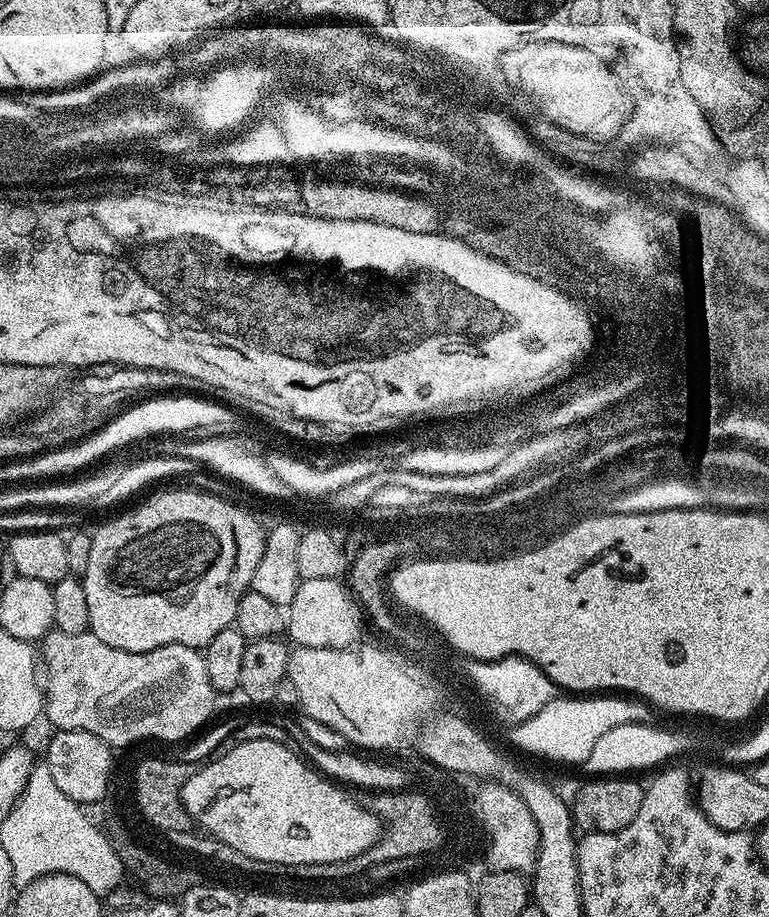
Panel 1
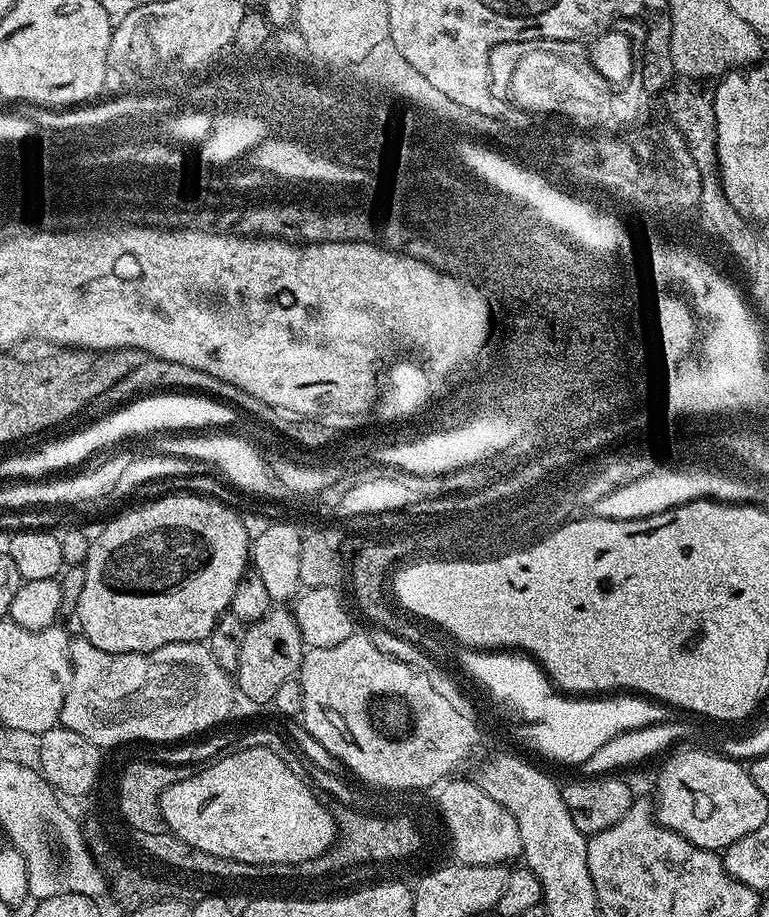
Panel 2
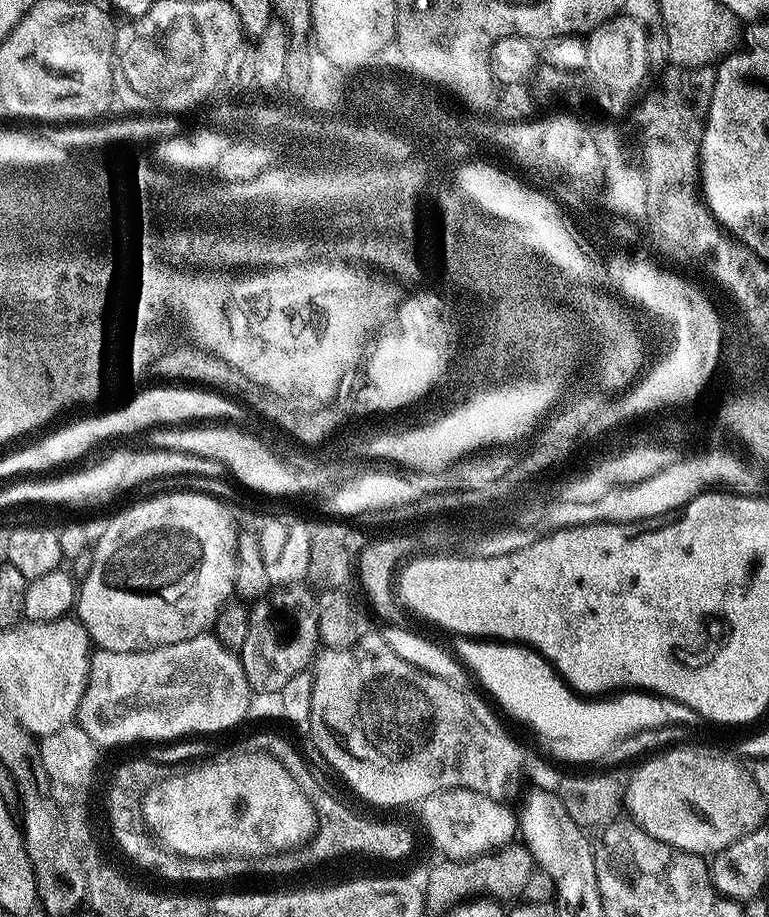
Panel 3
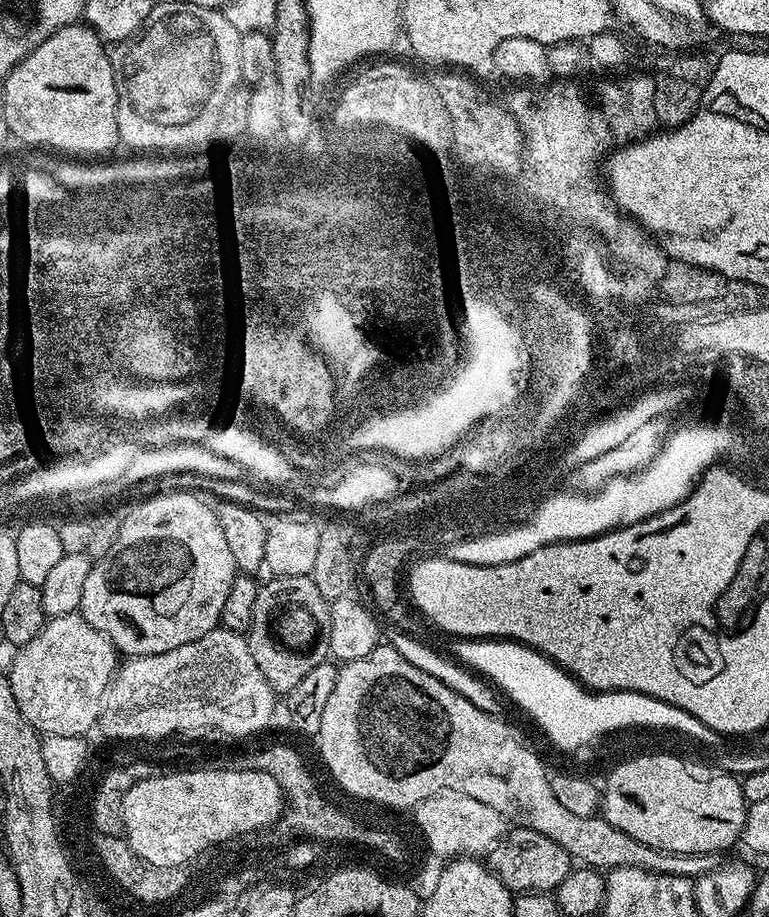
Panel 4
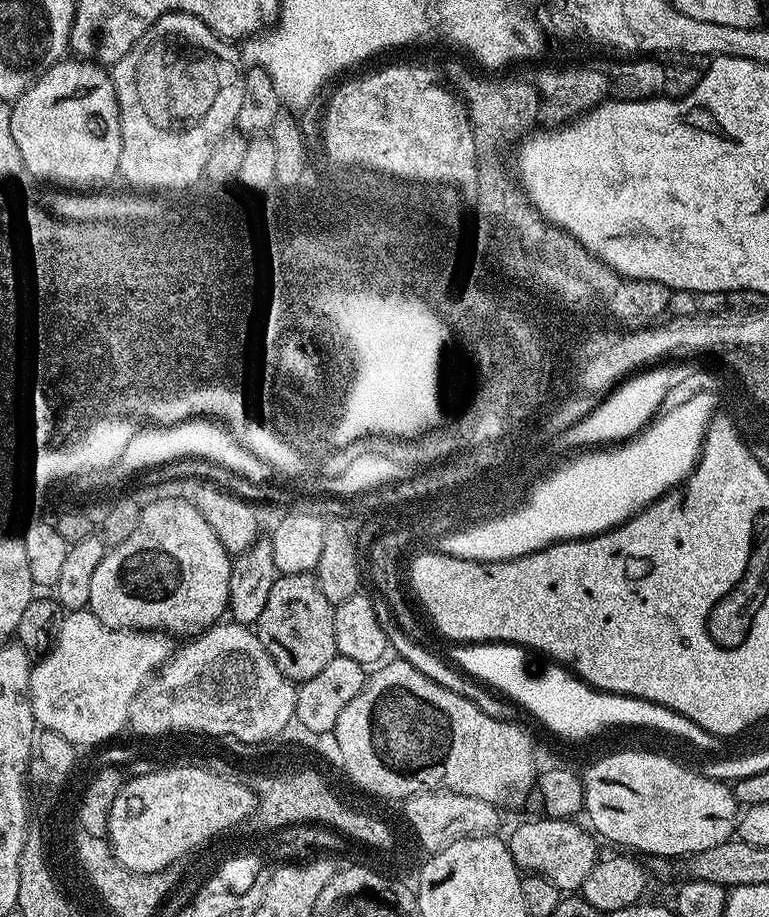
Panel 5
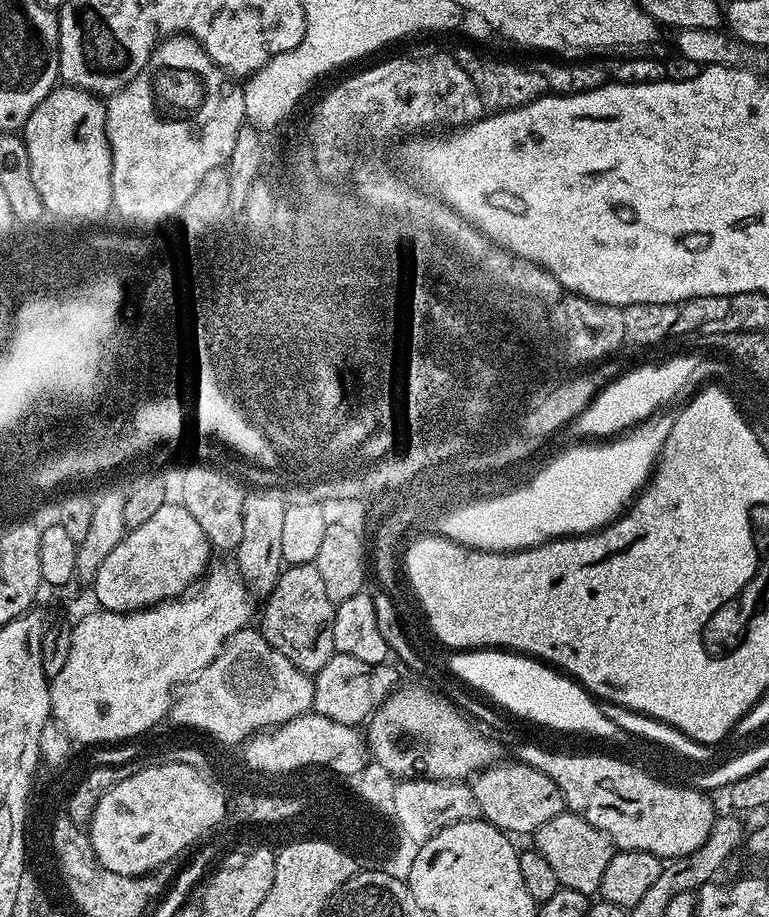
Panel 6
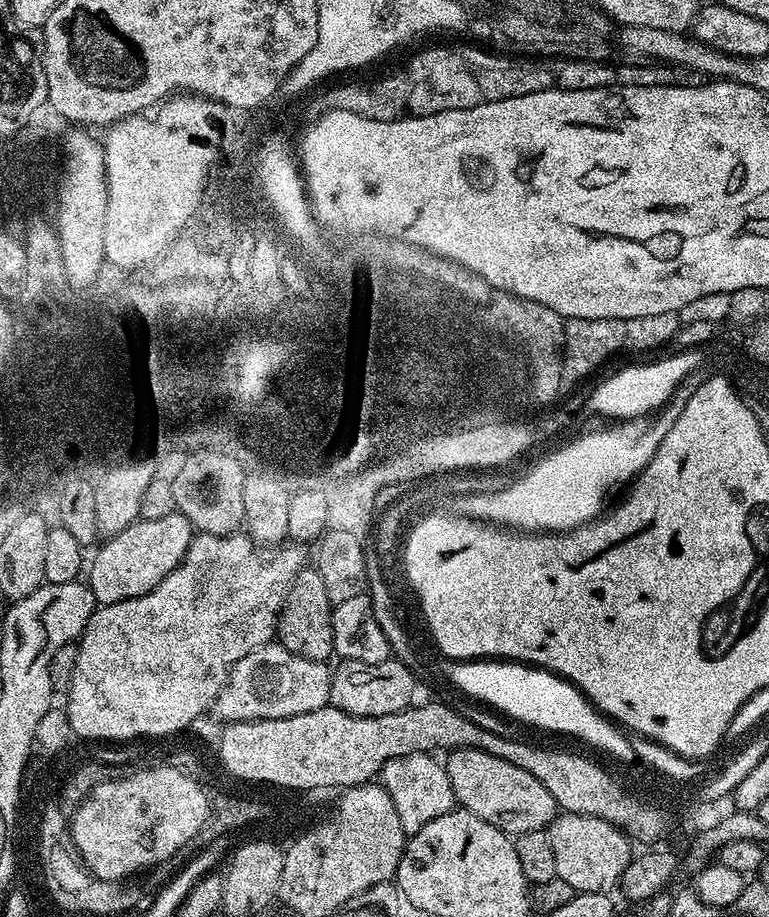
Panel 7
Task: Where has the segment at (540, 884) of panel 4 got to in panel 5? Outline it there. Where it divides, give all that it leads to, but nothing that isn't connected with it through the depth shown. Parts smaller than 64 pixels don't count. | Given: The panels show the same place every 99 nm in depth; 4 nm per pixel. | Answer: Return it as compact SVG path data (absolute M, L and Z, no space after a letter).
M539 819L528 820L525 824L518 825L513 830L512 837L507 837L510 854L521 873L546 878L554 882L554 886L559 888L561 893L575 893L586 882L590 870L594 870L598 859L595 844L597 841L587 827L579 828L575 819Z

